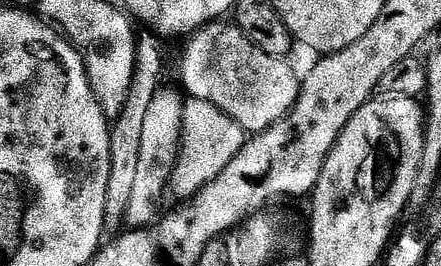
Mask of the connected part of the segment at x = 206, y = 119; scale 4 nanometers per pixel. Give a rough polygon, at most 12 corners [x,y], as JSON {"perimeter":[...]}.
{"perimeter":[[206,100],[185,104],[172,171],[213,181],[248,140]]}

